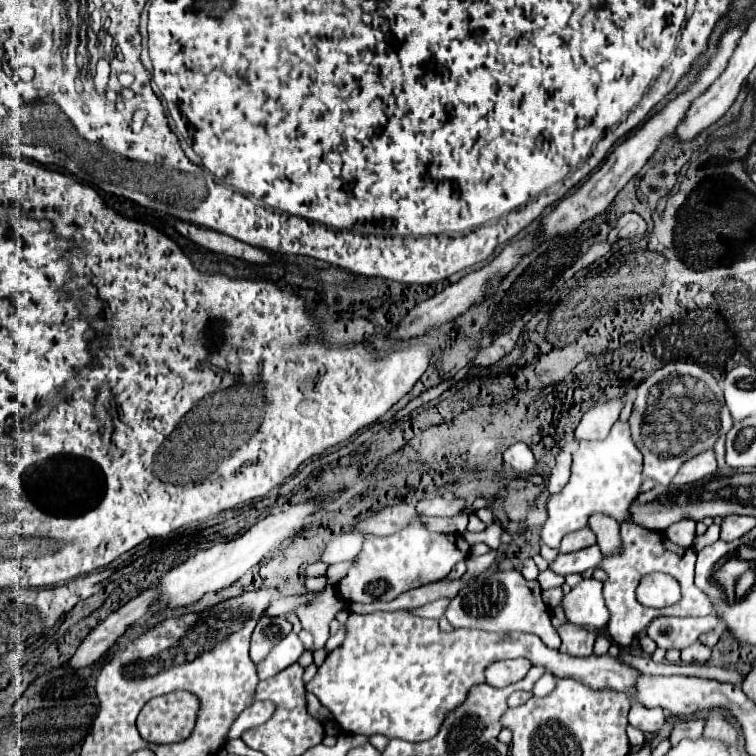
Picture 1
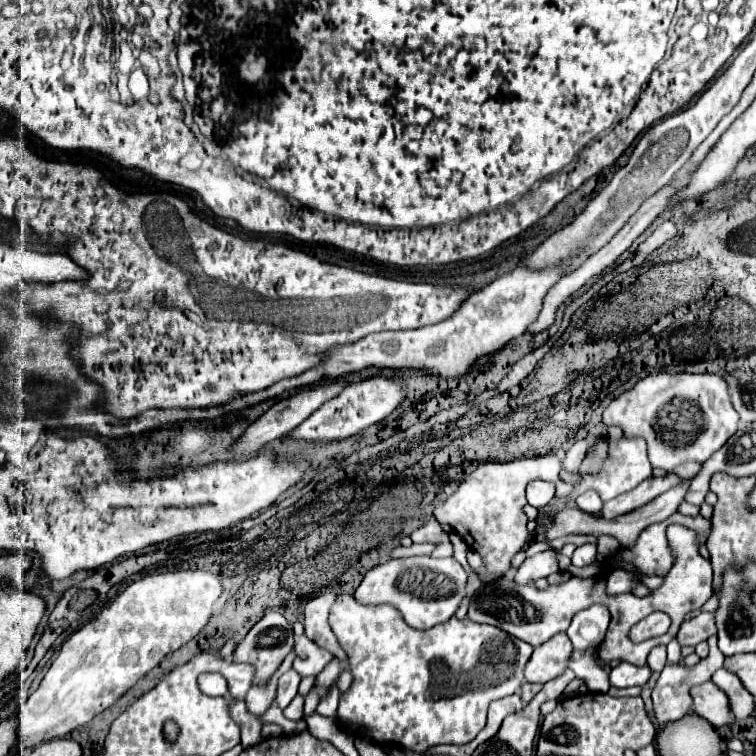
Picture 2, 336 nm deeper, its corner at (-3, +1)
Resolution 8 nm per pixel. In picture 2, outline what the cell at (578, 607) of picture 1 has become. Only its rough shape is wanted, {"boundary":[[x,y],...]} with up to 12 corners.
{"boundary":[[592,605],[574,615],[566,633],[576,651],[604,641],[608,609]]}

